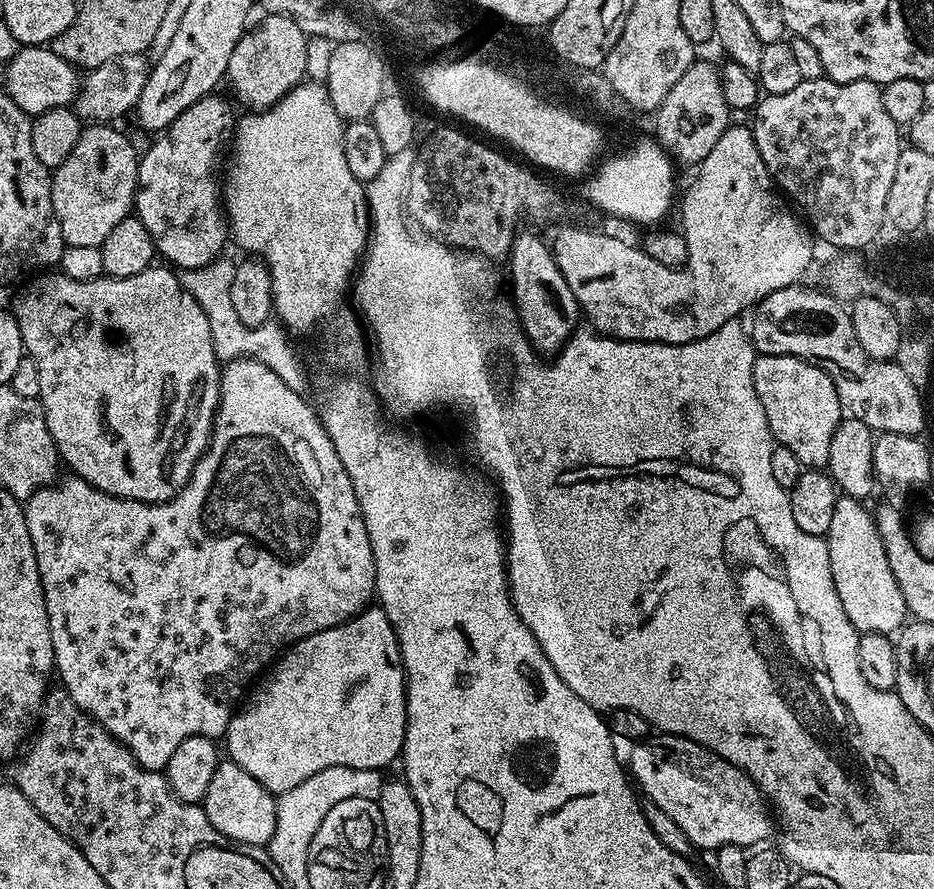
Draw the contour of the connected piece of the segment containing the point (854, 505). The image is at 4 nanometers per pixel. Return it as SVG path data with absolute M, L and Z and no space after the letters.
M837 495L834 519L830 521L826 537L830 550L830 574L834 578L833 587L838 590L840 611L846 614L857 632L892 634L895 628L896 631L903 629L909 610L887 561L873 513L864 506L863 499Z

